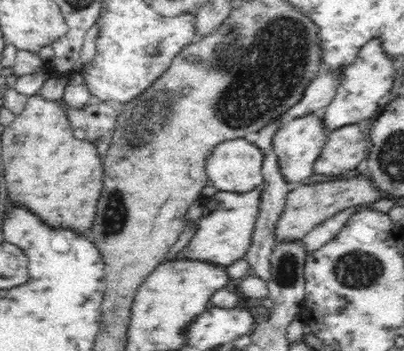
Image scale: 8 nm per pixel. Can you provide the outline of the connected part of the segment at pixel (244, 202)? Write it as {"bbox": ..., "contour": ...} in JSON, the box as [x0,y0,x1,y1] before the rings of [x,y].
{"bbox":[174,187,261,267],"contour":[[[261,187],[238,195],[229,191],[216,192],[209,198],[213,203],[210,211],[197,220],[197,232],[174,259],[196,259],[225,267],[241,260],[252,242],[255,222],[260,210],[260,191]]]}

